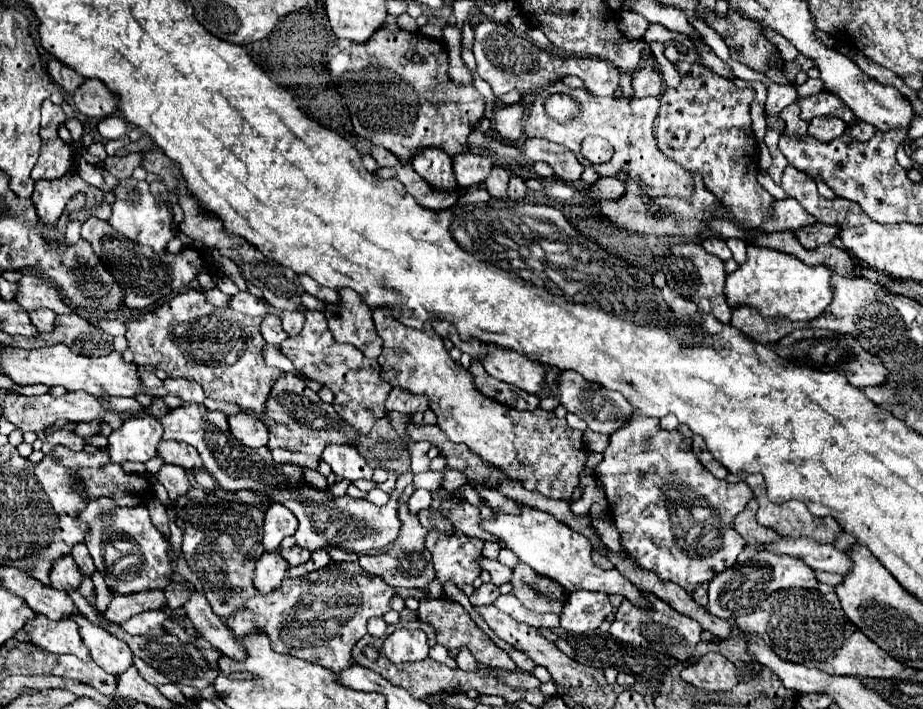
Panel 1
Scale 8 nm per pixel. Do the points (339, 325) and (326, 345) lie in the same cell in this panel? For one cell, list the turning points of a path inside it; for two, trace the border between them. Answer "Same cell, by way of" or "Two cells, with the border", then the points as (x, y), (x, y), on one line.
Two cells, with the border (324, 313), (328, 321), (329, 331), (331, 331), (333, 339), (337, 343), (353, 345), (365, 357), (377, 358)

